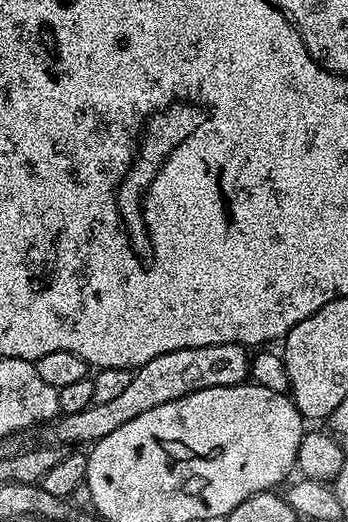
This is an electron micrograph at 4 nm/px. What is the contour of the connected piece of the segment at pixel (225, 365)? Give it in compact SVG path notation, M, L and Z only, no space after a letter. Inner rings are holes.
M214 344L157 354L157 358L132 371L128 388L118 398L110 402L91 404L77 414L60 415L46 429L47 436L51 439L48 441L59 446L91 446L95 441L113 434L113 430L125 426L125 422L133 422L133 418L137 418L137 414L145 414L145 410L165 406L165 402L177 402L177 398L185 398L197 390L248 383L252 357L252 353L242 344Z

